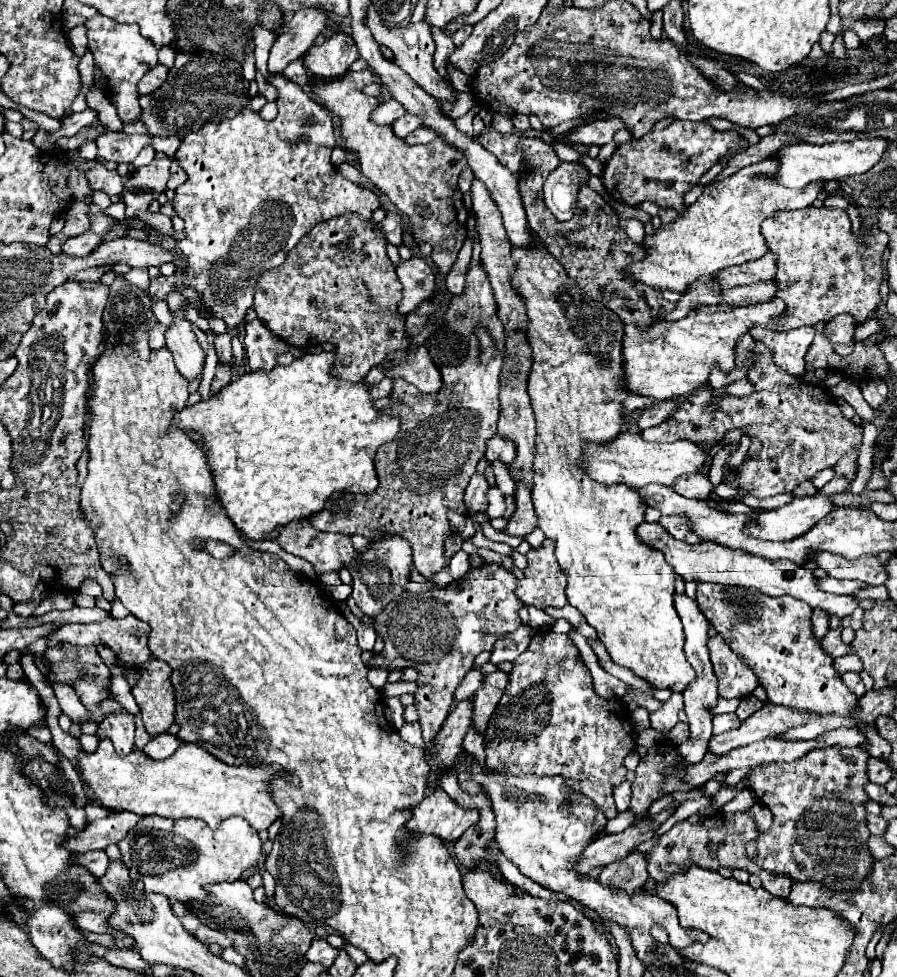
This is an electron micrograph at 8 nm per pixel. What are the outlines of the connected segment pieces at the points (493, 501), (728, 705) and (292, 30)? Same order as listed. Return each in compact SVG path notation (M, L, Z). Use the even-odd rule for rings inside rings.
M492 486L490 492L488 492L488 500L490 500L490 506L488 506L488 520L494 520L498 516L504 514L504 494L498 490L498 486Z
M722 696L718 698L718 702L714 704L714 706L710 706L710 712L716 716L716 714L724 714L724 712L736 712L736 708L738 708L738 704L740 704L740 700L736 698L736 700L724 700Z
M322 8L298 10L292 20L282 26L282 32L270 50L268 74L280 74L290 62L298 60L314 44L316 36L328 28L328 24L330 20Z

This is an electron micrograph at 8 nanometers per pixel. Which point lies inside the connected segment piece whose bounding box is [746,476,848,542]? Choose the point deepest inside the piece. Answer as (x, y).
(786, 523)

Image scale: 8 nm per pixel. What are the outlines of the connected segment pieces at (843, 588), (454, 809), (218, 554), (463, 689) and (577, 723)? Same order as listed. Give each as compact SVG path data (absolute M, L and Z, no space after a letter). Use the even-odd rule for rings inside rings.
M818 578L818 586L822 586L822 590L832 592L832 594L854 594L856 590L864 588L864 582L854 582L854 580L836 580L836 578Z
M434 790L430 792L414 810L412 810L412 820L406 822L406 832L408 834L432 834L440 838L442 842L456 842L472 824L476 824L480 818L478 810L462 810L448 798L444 790Z
M208 540L208 542L202 542L202 548L208 550L208 554L212 554L214 558L228 558L230 554L234 554L234 550L230 548L230 544L220 542L220 540Z
M472 668L466 676L464 676L464 680L460 682L460 686L458 686L458 690L456 690L456 694L454 694L454 700L468 700L480 686L482 686L482 680L484 680L484 674L478 670L478 668Z
M540 630L532 638L526 652L522 652L508 674L508 686L488 722L484 732L486 766L492 770L528 772L536 776L562 776L564 784L594 802L598 810L610 820L618 814L612 790L626 780L624 758L634 750L634 726L630 712L620 700L606 700L594 692L592 676L578 658L578 648L566 634Z

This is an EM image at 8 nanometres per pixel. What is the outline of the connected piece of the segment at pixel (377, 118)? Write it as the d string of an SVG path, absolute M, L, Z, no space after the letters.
M384 100L378 104L378 108L370 114L370 120L374 120L376 124L392 124L398 116L406 114L406 110L394 102L394 100Z

